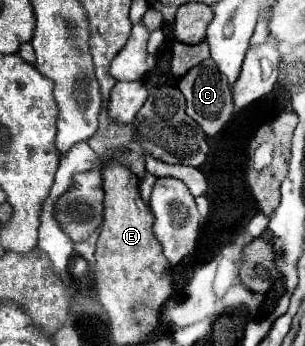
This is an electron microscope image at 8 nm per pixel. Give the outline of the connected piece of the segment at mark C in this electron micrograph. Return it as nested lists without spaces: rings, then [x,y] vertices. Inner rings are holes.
[[[205,59],[203,63],[189,69],[179,81],[179,91],[187,99],[187,115],[191,115],[191,119],[195,119],[203,127],[203,131],[211,137],[217,135],[225,127],[225,123],[231,119],[231,115],[235,113],[233,95],[231,95],[227,77],[217,69],[213,59]]]

